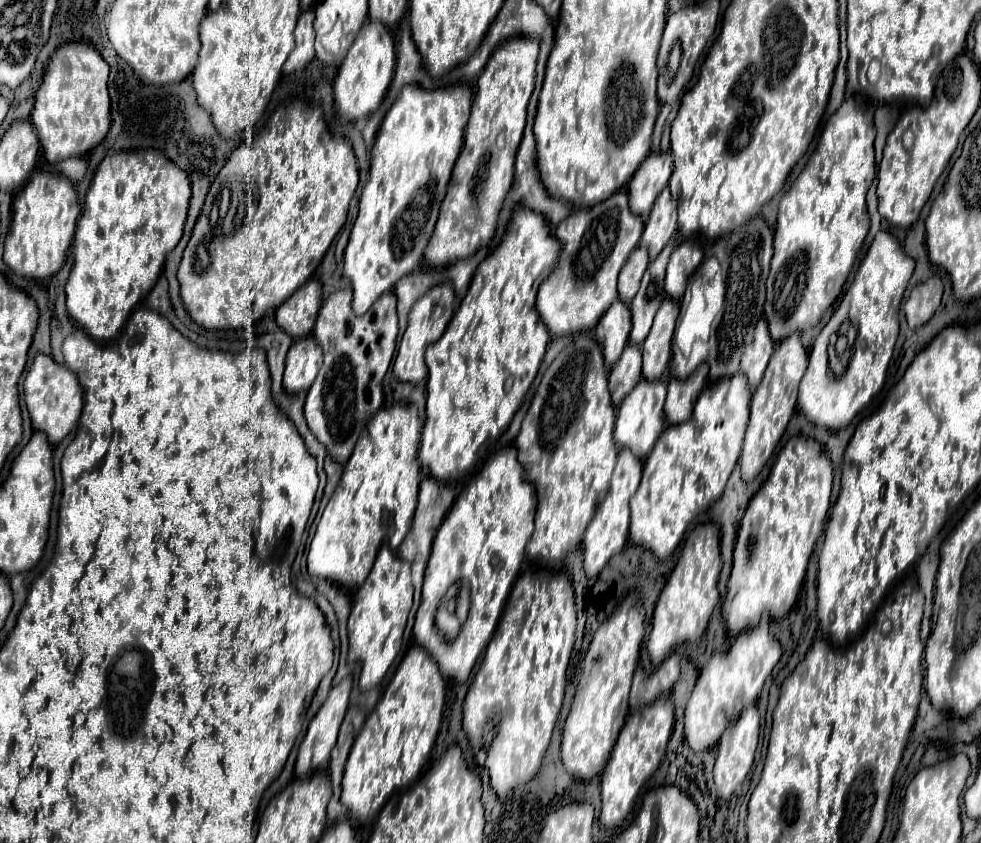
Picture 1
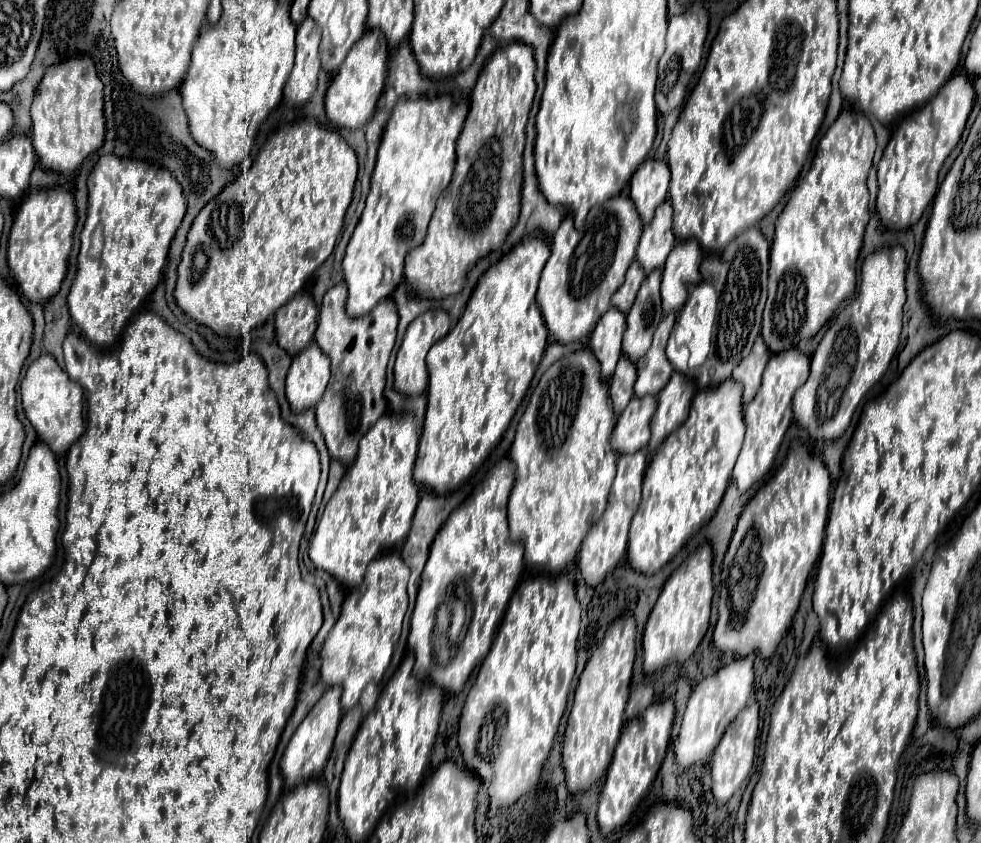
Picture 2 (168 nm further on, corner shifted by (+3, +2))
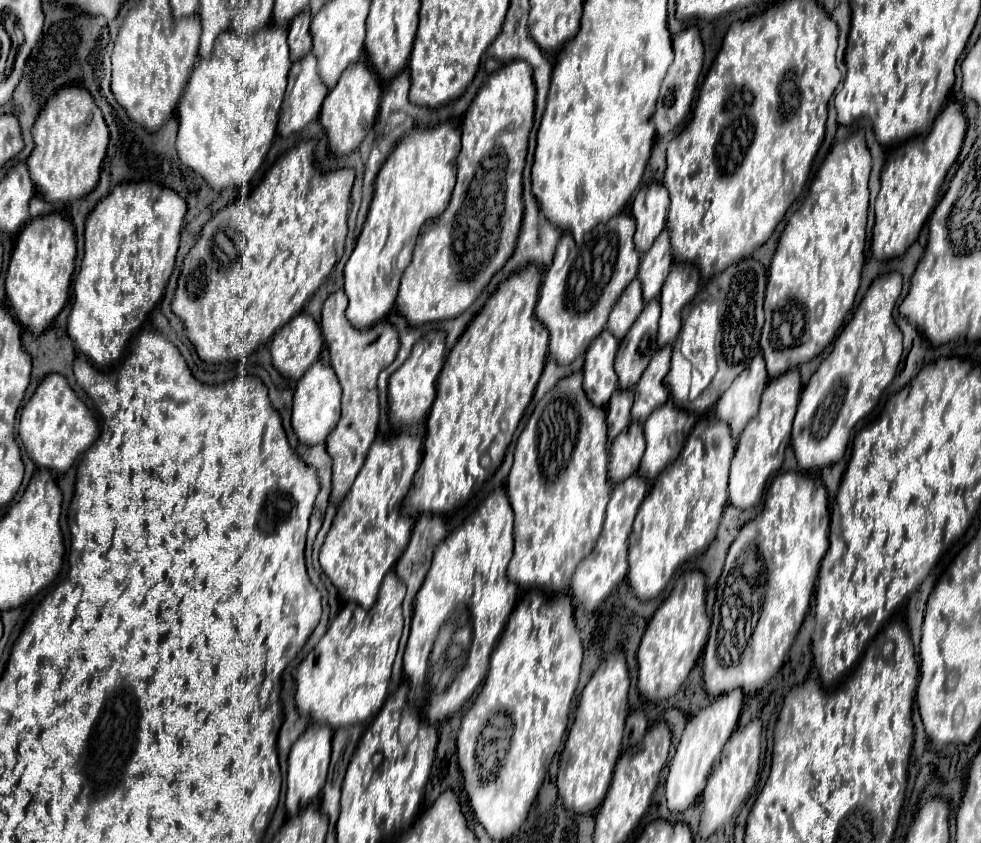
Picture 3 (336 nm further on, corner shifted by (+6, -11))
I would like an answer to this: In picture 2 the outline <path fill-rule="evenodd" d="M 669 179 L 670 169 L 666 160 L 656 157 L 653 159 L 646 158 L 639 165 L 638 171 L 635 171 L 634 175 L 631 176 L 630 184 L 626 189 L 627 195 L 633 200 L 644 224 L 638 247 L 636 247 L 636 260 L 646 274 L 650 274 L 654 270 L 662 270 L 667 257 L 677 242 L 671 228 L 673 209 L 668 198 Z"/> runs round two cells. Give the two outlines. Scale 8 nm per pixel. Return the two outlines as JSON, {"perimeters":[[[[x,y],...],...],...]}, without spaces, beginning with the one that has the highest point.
{"perimeters":[[[[646,158],[631,176],[626,193],[633,200],[642,223],[647,225],[653,219],[660,203],[668,198],[670,169],[666,160]]],[[[671,201],[660,203],[652,220],[644,225],[636,247],[636,260],[646,274],[662,270],[677,240],[671,228],[673,219]]]]}

